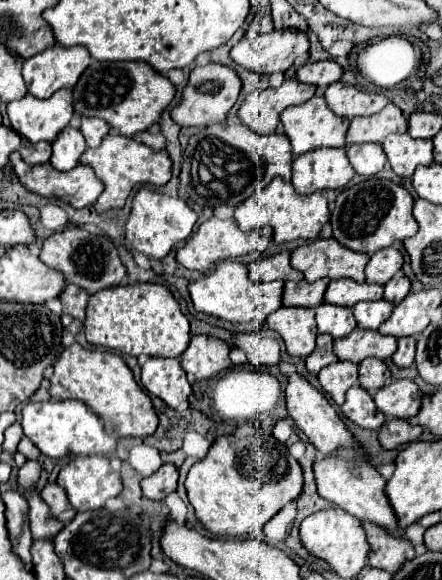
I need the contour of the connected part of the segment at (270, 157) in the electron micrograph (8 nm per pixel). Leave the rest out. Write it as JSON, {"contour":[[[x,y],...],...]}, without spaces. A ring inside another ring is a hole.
{"contour":[[[242,123],[210,125],[192,135],[182,153],[180,195],[196,205],[236,207],[254,191],[264,189],[274,177],[290,181],[290,165],[292,149],[286,135],[256,135]]]}

